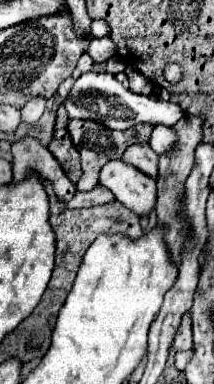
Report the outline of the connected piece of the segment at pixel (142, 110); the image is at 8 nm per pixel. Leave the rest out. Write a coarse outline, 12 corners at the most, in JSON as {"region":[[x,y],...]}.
{"region":[[110,72],[74,82],[70,118],[110,130],[140,122],[174,126],[174,102],[126,90]]}

